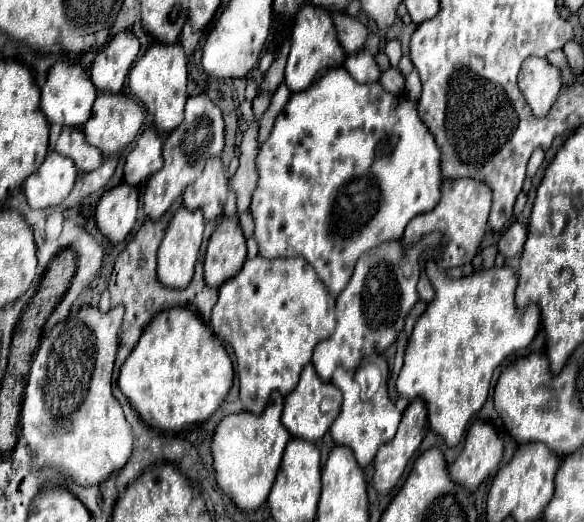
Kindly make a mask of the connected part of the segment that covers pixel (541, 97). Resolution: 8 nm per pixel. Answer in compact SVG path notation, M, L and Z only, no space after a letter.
M527 58L519 70L517 84L527 106L531 108L531 114L535 118L545 118L559 96L563 78L561 70L551 66L547 60Z

